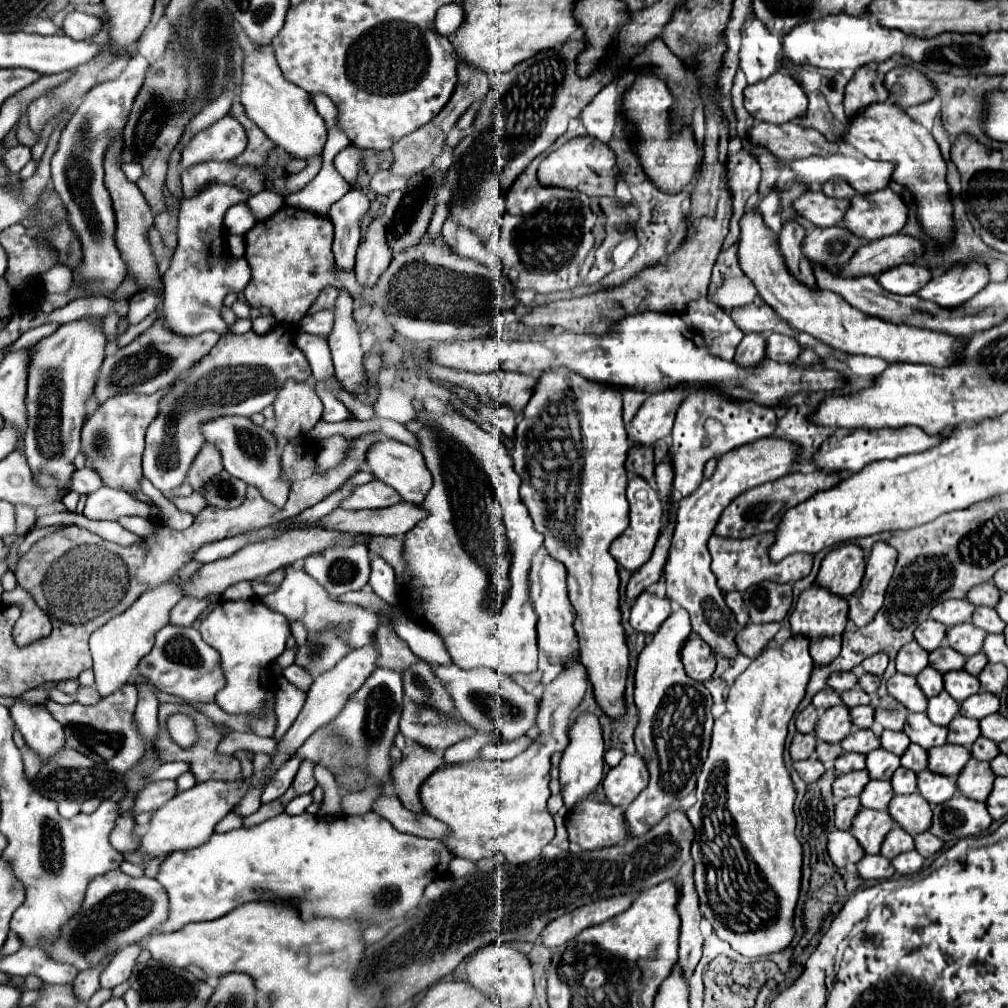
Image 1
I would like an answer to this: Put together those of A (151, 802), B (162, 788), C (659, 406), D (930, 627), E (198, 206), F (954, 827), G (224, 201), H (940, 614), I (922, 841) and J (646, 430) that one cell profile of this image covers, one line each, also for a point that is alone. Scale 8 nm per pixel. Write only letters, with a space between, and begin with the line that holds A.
A B
C J
D
E G
F
H
I

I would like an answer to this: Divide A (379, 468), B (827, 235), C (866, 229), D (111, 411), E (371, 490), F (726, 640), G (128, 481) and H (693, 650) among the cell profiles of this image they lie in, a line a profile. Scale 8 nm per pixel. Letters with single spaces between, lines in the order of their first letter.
A
B
C
D G
E
F
H

